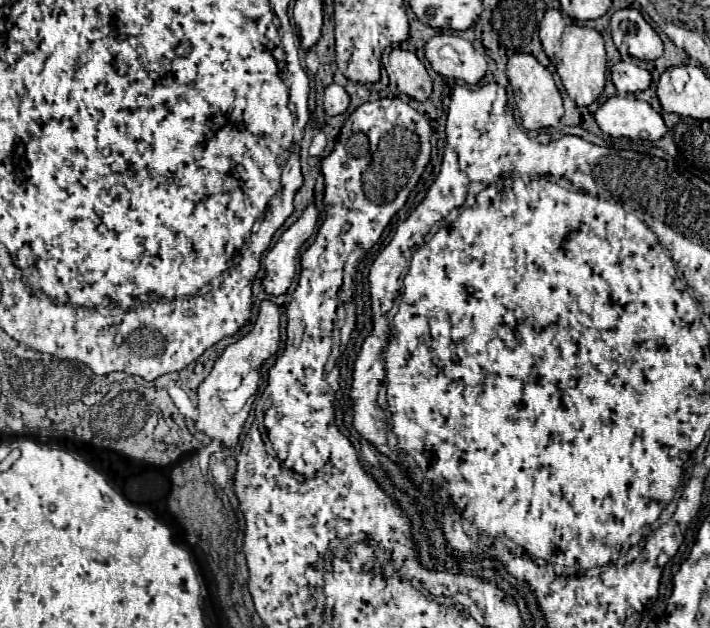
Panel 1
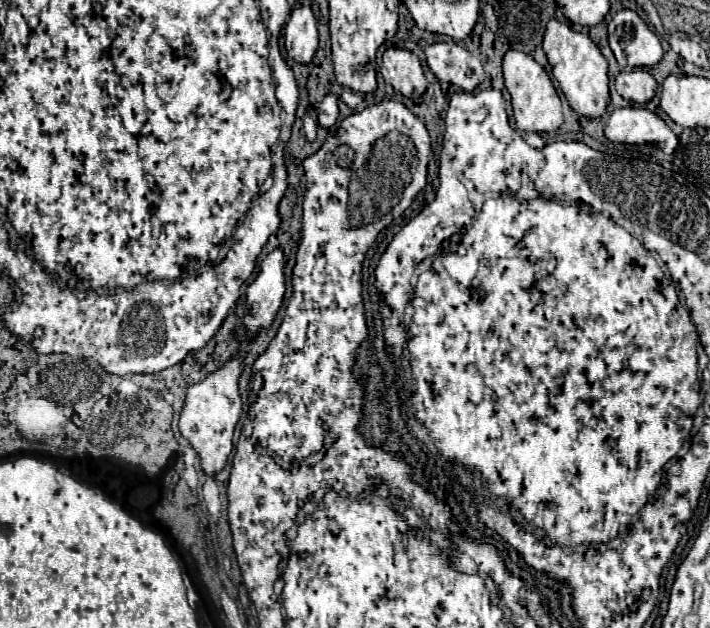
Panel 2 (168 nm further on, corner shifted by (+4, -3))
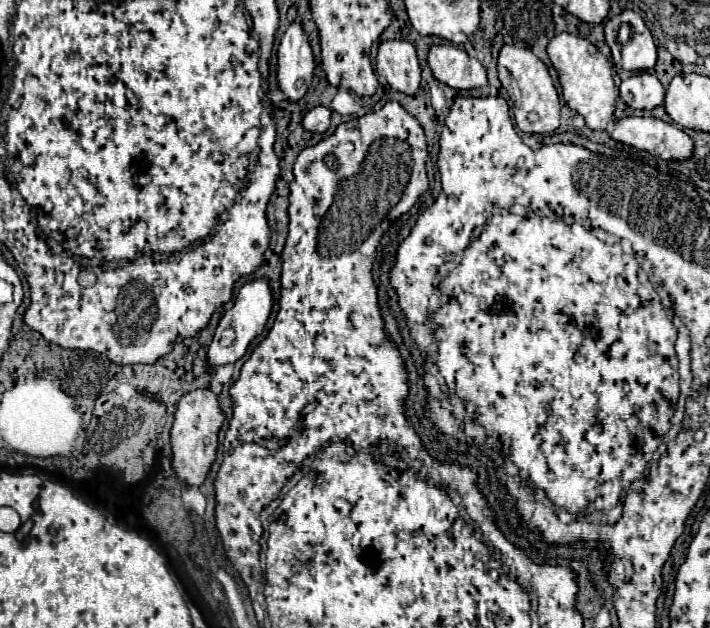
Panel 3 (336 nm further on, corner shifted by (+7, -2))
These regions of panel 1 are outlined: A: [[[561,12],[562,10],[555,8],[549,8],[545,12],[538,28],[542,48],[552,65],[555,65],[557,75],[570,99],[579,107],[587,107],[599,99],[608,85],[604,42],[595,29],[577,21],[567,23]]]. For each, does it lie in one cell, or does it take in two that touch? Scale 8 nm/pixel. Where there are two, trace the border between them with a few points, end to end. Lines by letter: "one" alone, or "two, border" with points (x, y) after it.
A: one

